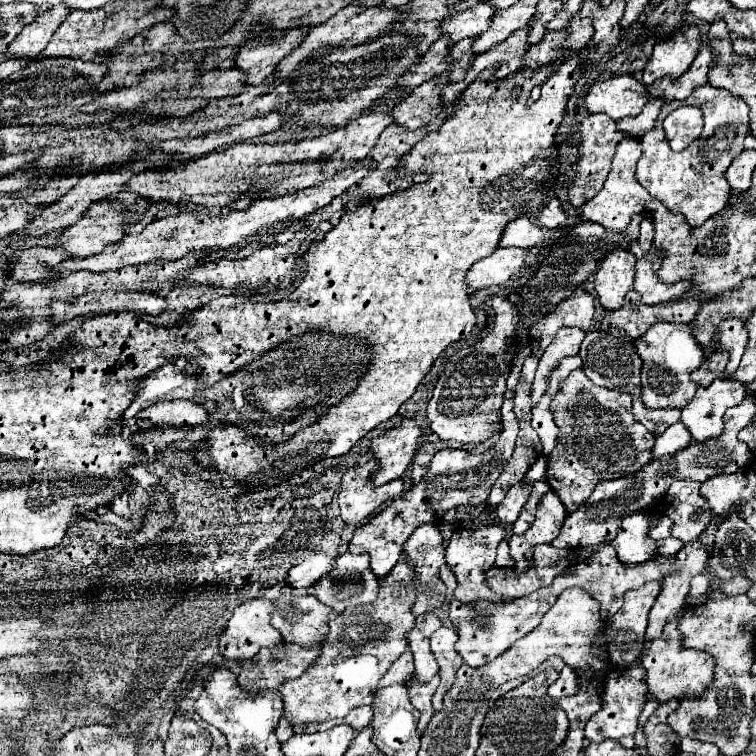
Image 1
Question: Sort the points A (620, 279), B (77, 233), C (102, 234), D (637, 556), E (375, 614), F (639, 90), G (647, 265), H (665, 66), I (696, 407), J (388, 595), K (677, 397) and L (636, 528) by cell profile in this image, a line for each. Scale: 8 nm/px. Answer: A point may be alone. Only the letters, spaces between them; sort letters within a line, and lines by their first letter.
A
B C
D L
E J
F
G
H
I
K

